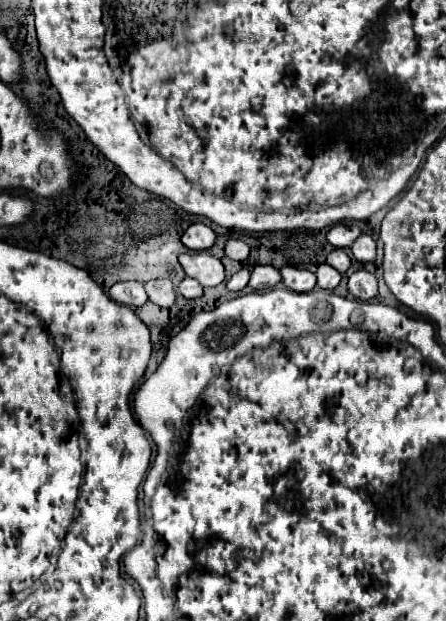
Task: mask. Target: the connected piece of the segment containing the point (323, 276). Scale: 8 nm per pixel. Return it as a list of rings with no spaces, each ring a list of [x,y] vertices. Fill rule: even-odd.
[[[321,265],[319,269],[317,269],[317,287],[321,287],[321,289],[335,289],[337,285],[339,285],[339,281],[341,281],[341,273],[337,273],[331,265]]]

